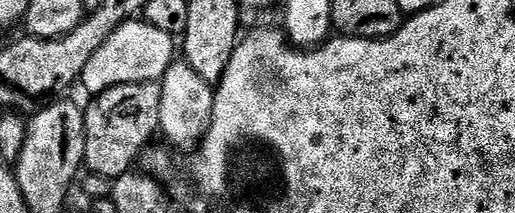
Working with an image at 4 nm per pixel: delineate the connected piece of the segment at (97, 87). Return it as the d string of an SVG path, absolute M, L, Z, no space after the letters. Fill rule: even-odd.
M143 18L128 20L86 62L86 70L79 78L88 94L99 94L114 86L141 84L142 82L159 82L163 80L166 70L172 61L177 59L178 44L166 30L158 30L158 26L150 26Z

